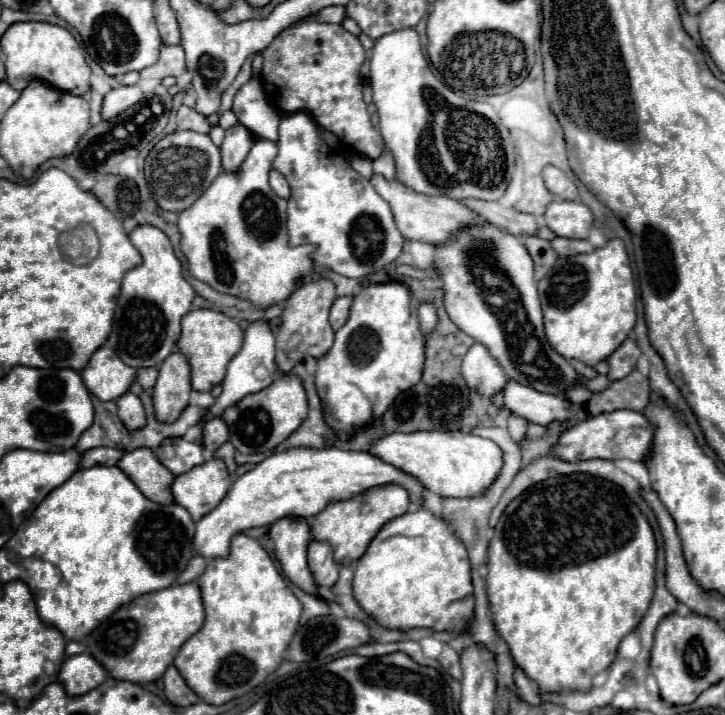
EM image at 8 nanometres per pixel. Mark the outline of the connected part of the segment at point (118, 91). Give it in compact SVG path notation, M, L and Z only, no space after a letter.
M121 86L111 90L105 98L103 98L103 108L101 108L101 118L103 120L113 120L117 118L117 114L125 112L127 108L131 108L133 104L137 104L141 100L141 92L135 86Z

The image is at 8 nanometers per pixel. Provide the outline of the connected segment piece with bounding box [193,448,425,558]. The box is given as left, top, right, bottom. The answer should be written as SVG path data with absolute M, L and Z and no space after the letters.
M293 448L281 454L271 454L253 470L239 476L219 506L197 522L193 546L205 558L227 556L231 538L247 528L273 524L277 518L287 516L315 516L329 502L355 498L373 486L385 486L385 482L397 482L399 486L405 486L405 490L409 490L411 502L415 506L423 506L425 486L421 486L421 482L417 482L417 478L411 474L381 462L381 458L369 452L351 452L341 448Z

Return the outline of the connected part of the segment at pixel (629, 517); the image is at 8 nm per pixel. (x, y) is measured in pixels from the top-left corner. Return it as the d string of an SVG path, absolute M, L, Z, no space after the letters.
M555 474L547 478L541 484L531 486L525 490L521 496L517 496L503 512L499 518L499 524L495 526L495 536L489 544L489 560L487 560L487 596L489 596L489 608L493 614L493 624L497 634L505 640L509 646L509 652L515 660L515 664L525 672L529 680L535 680L541 692L563 692L563 690L579 690L579 692L589 692L591 690L591 680L593 674L599 674L607 670L613 660L617 658L617 648L621 640L641 622L643 614L649 608L649 602L653 598L653 574L655 574L655 554L657 554L657 544L653 530L647 522L647 518L641 514L641 510L623 494L623 490L603 478L595 478L591 474L569 474L561 476Z

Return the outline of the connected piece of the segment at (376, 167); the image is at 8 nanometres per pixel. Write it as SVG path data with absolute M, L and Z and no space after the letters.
M385 150L377 160L373 160L373 172L381 174L383 178L389 178L389 180L395 178L395 164L393 164L389 150Z

